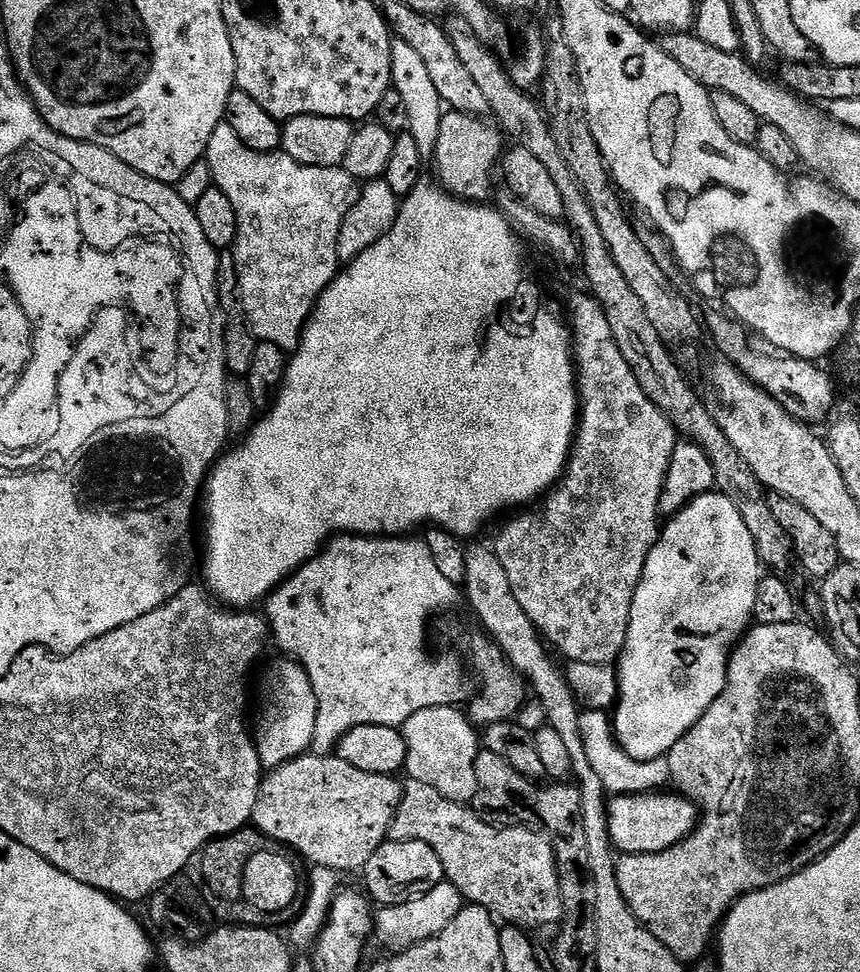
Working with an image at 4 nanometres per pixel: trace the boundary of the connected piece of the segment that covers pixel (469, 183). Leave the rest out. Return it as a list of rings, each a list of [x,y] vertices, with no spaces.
[[[445,111],[440,117],[438,142],[430,152],[430,160],[436,163],[436,176],[441,189],[449,197],[469,202],[484,202],[492,192],[492,171],[497,171],[506,151],[506,136],[499,127],[488,125],[487,119],[467,116],[464,112]]]

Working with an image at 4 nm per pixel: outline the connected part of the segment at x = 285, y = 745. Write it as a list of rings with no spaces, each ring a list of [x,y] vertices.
[[[279,658],[264,676],[264,709],[260,725],[255,725],[254,739],[260,767],[271,770],[305,755],[311,749],[314,726],[318,718],[318,702],[306,670],[291,658]]]

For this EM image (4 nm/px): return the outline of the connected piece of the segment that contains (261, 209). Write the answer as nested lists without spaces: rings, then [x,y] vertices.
[[[221,122],[214,130],[214,134],[210,134],[206,162],[210,166],[213,185],[220,188],[223,194],[226,194],[234,208],[234,214],[237,215],[237,236],[230,255],[234,265],[234,288],[235,291],[240,291],[239,311],[242,313],[248,327],[251,328],[252,334],[257,341],[273,343],[274,346],[280,347],[287,354],[295,353],[296,347],[302,342],[302,333],[309,323],[312,308],[318,303],[320,297],[325,295],[329,288],[333,287],[336,274],[341,271],[342,263],[338,256],[338,230],[342,230],[342,222],[346,218],[346,214],[350,214],[350,206],[354,206],[354,202],[360,193],[361,185],[342,166],[338,168],[302,166],[298,162],[294,162],[294,158],[287,156],[283,150],[275,152],[255,152],[250,150],[238,138],[238,134],[234,134],[234,130],[230,130],[227,122]]]

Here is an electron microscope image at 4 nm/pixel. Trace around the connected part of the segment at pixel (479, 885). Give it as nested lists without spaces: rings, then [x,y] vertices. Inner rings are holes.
[[[411,778],[405,781],[396,817],[388,828],[391,839],[426,842],[442,862],[445,881],[454,885],[468,904],[482,906],[505,925],[533,930],[563,921],[560,871],[547,836],[528,826],[489,824],[475,807],[438,794],[434,786]]]

